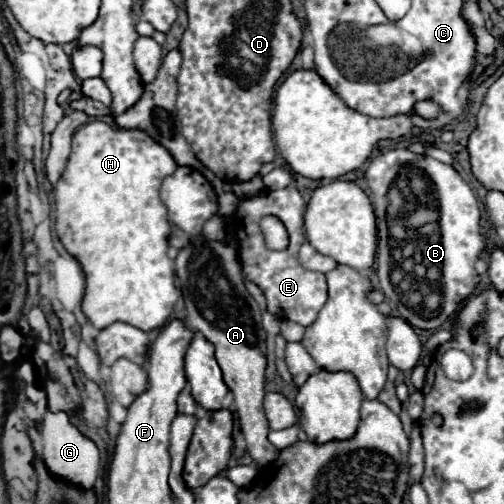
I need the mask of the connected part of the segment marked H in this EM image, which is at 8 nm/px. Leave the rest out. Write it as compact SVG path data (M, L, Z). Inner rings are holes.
M88 122L72 136L68 164L54 188L56 234L64 248L82 264L86 274L82 312L98 330L114 322L126 322L150 332L164 326L170 318L178 292L174 286L174 266L166 254L172 228L168 210L160 200L160 184L176 168L178 164L172 154L142 130L124 130L104 122Z

